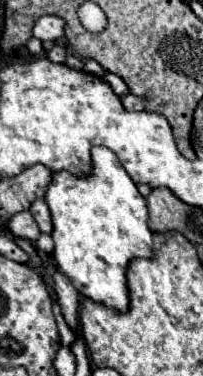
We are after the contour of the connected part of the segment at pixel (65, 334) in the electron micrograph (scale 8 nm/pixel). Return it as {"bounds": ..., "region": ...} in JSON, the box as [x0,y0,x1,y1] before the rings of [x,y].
{"bounds":[53,299,75,347],"region":[[[53,299],[53,315],[55,315],[55,321],[57,321],[57,329],[59,329],[61,343],[69,347],[69,345],[73,343],[75,335],[73,335],[73,331],[67,327],[67,323],[65,323],[65,317],[63,317],[63,313],[61,313],[61,307],[59,307],[59,303],[57,303],[55,299]]]}

